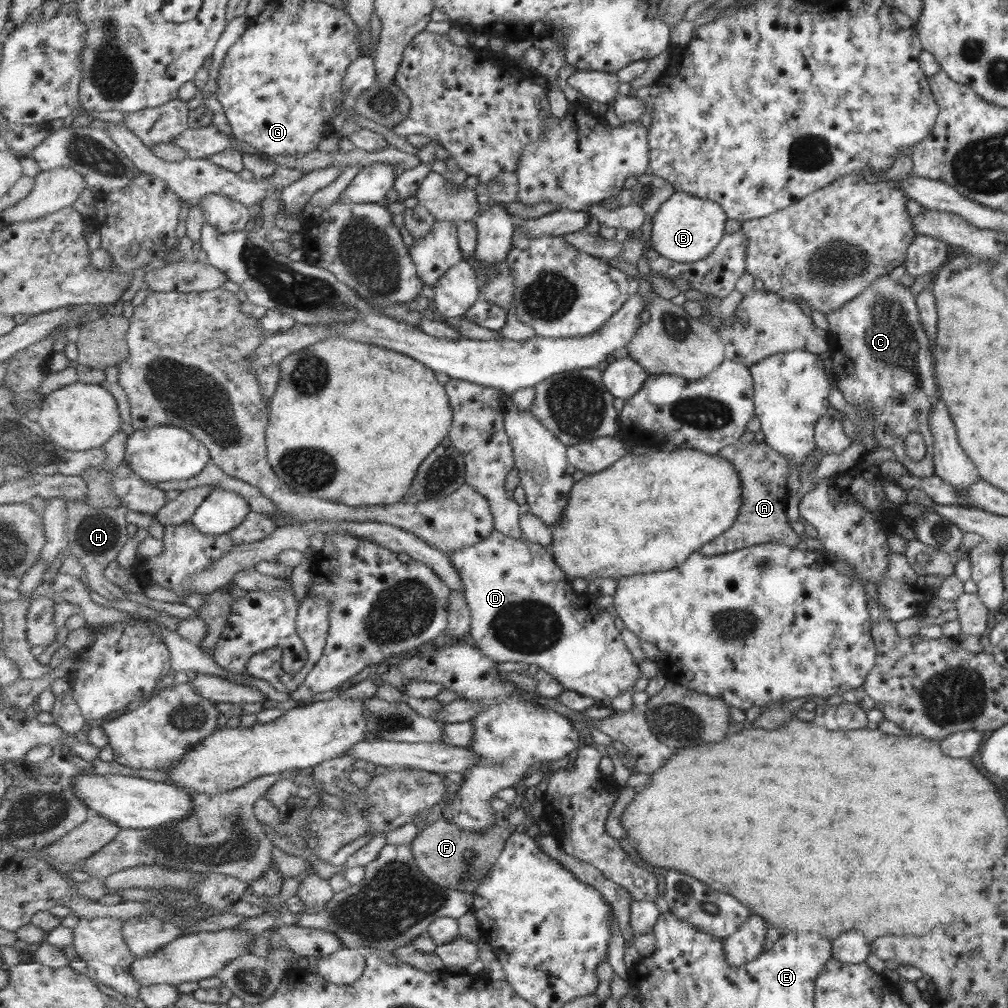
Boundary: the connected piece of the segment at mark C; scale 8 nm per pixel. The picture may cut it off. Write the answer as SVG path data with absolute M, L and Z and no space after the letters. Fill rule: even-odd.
M885 274L885 276L877 278L877 280L873 280L873 282L867 285L856 297L844 302L839 309L828 312L825 315L825 318L828 326L828 330L825 333L829 351L828 358L831 360L832 364L832 378L836 382L836 386L839 389L839 392L842 394L842 397L845 399L845 402L854 407L860 406L860 408L866 408L868 412L872 412L872 414L874 414L874 439L876 440L876 444L878 444L878 446L881 448L889 448L889 450L892 450L894 456L893 459L900 462L906 468L909 475L913 475L918 478L931 477L931 475L933 475L934 466L932 463L932 436L928 425L928 412L936 403L936 400L938 400L938 392L936 390L932 374L933 360L929 350L930 342L927 340L927 335L921 326L916 302L914 301L912 292L909 290L909 288L897 284L895 281L889 278L888 274ZM895 394L899 394L900 401L895 401ZM910 432L917 432L917 434L920 434L926 448L923 459L916 462L911 461L911 459L905 455L905 451L903 451L903 439Z

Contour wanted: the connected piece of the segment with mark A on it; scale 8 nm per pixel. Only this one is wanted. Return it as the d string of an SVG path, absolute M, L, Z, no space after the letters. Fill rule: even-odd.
M764 441L736 442L733 445L724 446L715 455L728 459L739 471L744 496L741 498L740 514L734 524L698 552L701 555L712 556L767 542L777 542L790 548L801 542L787 523L785 516L786 501L789 497L785 485L789 476L786 458L769 448Z

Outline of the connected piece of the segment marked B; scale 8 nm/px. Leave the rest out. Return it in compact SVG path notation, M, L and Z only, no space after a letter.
M675 191L654 214L652 220L651 246L661 256L675 262L695 262L705 258L724 236L727 215L717 202L697 198L683 191Z

